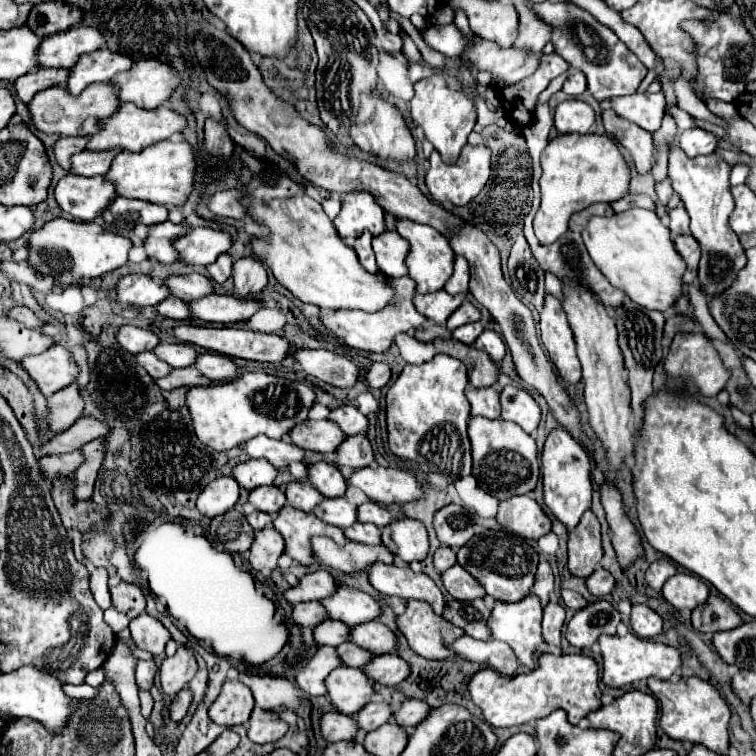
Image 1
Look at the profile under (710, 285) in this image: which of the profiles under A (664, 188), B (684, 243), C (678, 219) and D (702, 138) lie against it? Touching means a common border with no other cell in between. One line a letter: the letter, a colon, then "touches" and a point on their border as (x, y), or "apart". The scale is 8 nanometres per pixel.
A: touches (670, 183)
B: touches (700, 255)
C: touches (688, 219)
D: touches (688, 155)

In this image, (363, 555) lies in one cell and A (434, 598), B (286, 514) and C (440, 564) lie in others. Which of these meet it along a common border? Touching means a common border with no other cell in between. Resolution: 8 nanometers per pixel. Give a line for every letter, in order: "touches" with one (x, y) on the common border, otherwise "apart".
A: touches (378, 562)
B: touches (324, 536)
C: apart

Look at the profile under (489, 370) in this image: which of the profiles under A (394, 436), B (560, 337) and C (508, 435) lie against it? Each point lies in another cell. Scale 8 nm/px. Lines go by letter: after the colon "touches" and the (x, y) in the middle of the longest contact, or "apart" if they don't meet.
A: touches (460, 360)
B: apart
C: apart

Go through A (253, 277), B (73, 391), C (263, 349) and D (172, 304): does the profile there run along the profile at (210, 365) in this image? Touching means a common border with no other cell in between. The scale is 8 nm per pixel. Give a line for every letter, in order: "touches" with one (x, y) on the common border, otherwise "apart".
A: apart
B: apart
C: touches (225, 354)
D: apart

